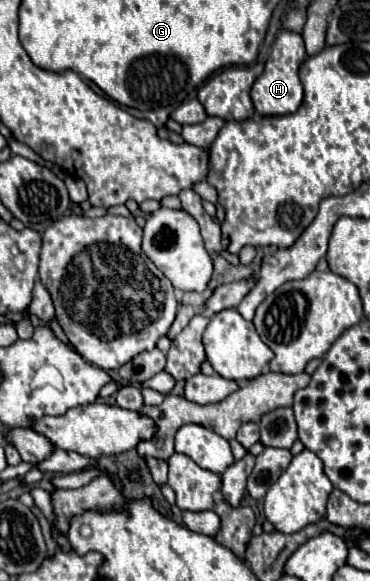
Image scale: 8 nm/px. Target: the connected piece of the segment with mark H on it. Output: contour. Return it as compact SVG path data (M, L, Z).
M281 30L271 48L271 62L265 62L263 74L255 80L251 88L251 100L255 112L261 116L283 116L291 114L299 108L303 100L303 86L299 80L299 66L305 60L305 46L301 34L293 34L289 30Z

